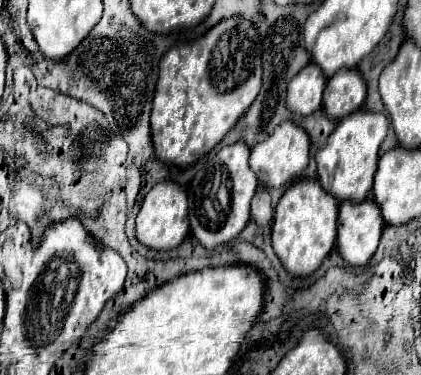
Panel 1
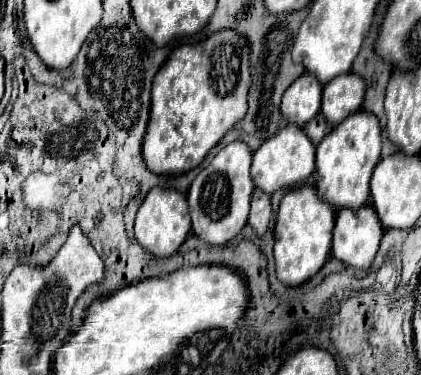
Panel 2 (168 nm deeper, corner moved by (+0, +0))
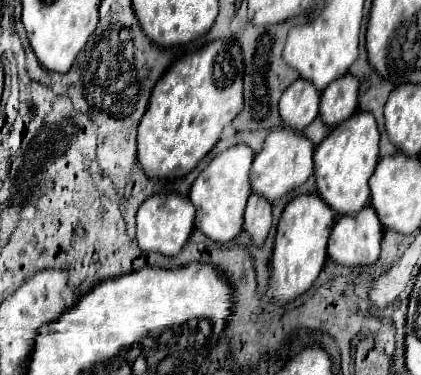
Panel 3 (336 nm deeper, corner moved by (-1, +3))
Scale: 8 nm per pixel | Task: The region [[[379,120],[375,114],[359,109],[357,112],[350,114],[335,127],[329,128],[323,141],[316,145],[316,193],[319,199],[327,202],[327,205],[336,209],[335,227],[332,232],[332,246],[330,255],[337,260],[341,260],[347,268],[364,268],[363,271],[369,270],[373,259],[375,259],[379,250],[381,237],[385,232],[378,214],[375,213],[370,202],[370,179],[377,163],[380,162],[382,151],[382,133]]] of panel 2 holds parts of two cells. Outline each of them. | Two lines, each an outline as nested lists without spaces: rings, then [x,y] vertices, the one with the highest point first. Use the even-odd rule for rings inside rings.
[[[359,109],[350,114],[335,127],[329,128],[323,141],[316,145],[316,193],[319,199],[327,202],[333,209],[349,208],[350,210],[360,210],[370,202],[370,179],[377,163],[380,162],[382,151],[382,133],[379,120],[375,114]]]
[[[370,203],[364,205],[360,210],[338,209],[332,232],[330,255],[339,261],[341,260],[349,269],[351,266],[355,266],[355,268],[364,268],[363,271],[369,270],[376,257],[375,254],[379,250],[379,243],[384,232],[385,229],[381,225],[378,214],[375,213],[375,209]]]

